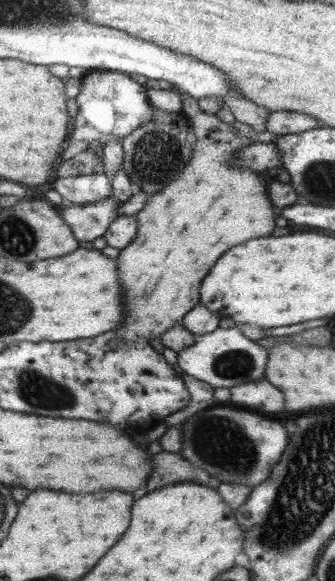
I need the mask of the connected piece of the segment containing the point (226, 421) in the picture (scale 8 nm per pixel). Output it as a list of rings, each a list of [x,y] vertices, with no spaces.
[[[215,403],[196,412],[180,425],[184,442],[179,454],[218,478],[221,483],[232,482],[252,487],[262,484],[286,450],[288,432],[280,422],[252,412],[255,411],[242,410],[231,403]]]

